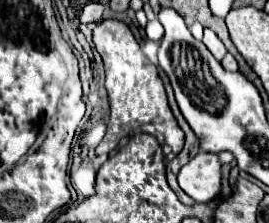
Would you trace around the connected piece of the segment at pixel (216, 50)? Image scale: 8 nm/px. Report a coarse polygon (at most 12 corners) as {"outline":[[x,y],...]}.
{"outline":[[205,29],[203,43],[221,61],[227,53],[221,39],[211,31]]}

